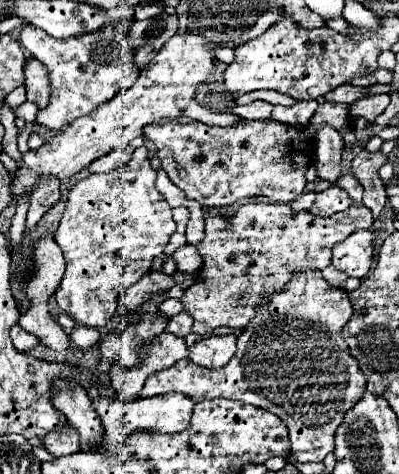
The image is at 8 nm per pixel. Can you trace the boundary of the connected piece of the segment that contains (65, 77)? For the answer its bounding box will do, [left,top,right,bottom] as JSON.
[20,24,138,131]

